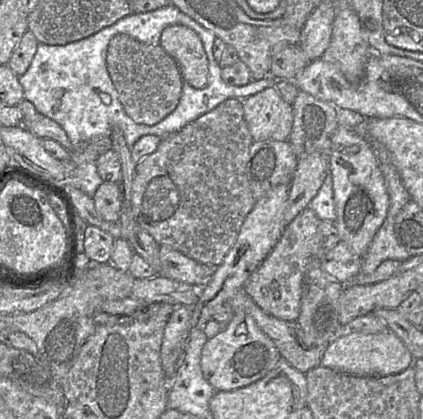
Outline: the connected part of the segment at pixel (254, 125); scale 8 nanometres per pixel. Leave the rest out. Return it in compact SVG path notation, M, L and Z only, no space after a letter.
M275 87L265 88L243 99L243 109L253 142L263 140L288 140L293 124L293 107L282 99Z

